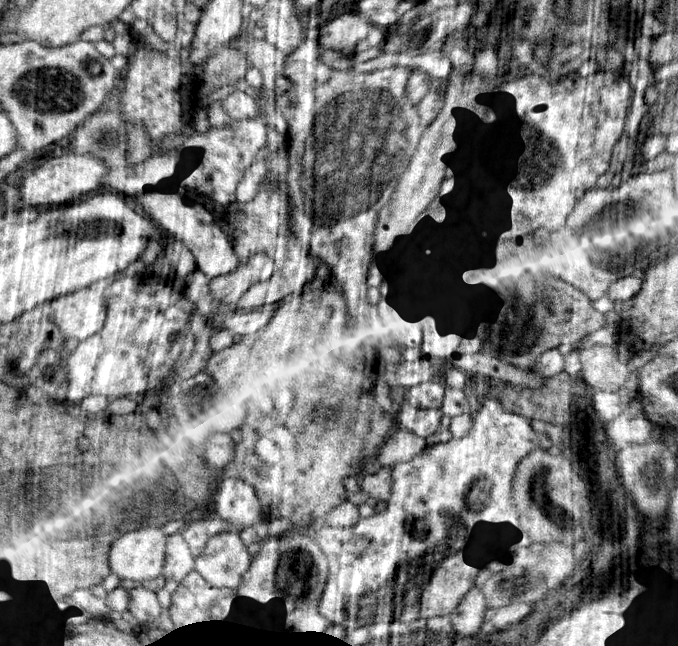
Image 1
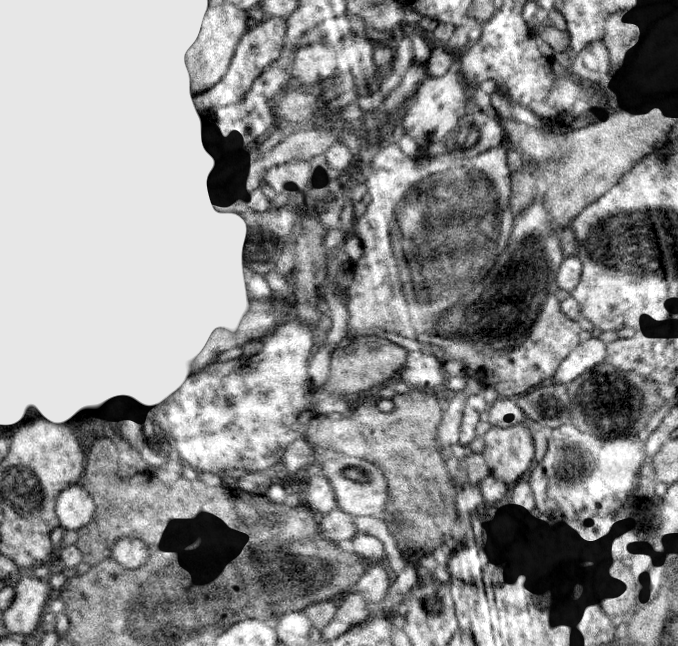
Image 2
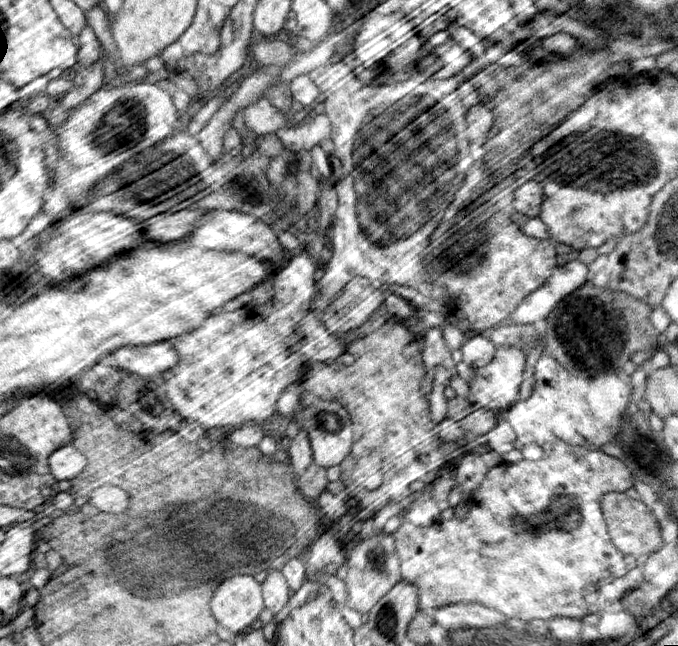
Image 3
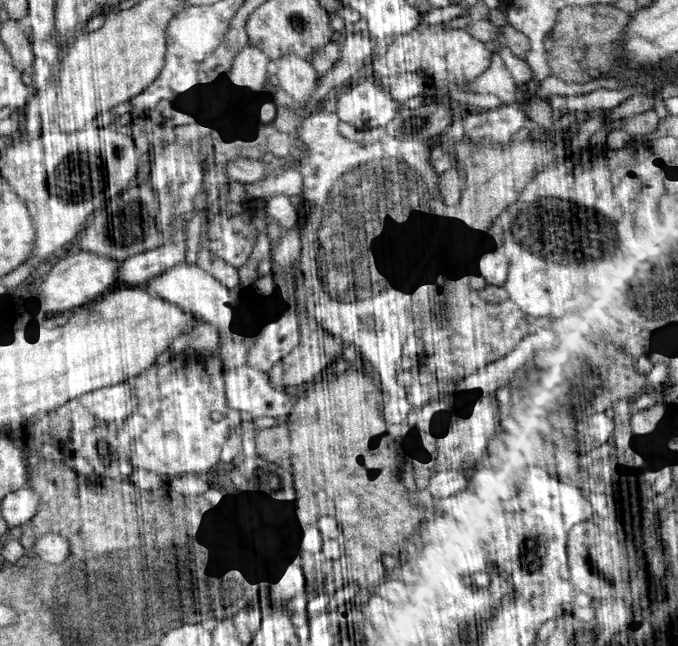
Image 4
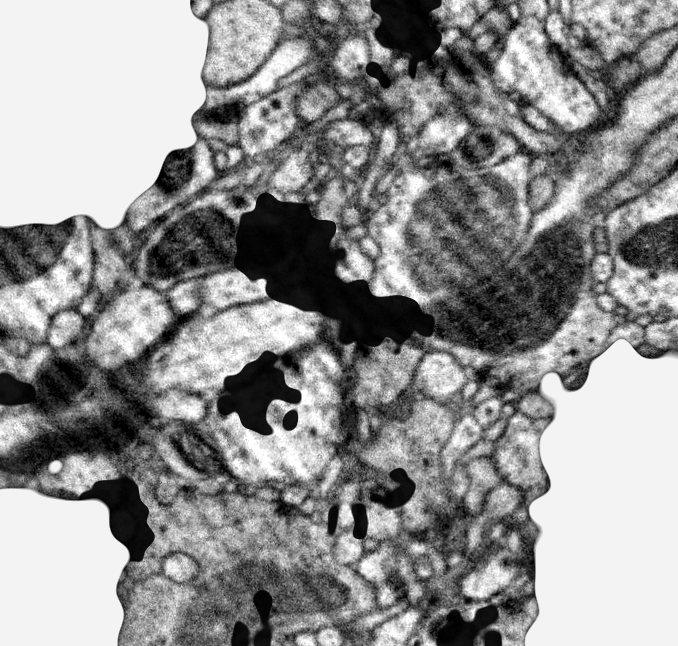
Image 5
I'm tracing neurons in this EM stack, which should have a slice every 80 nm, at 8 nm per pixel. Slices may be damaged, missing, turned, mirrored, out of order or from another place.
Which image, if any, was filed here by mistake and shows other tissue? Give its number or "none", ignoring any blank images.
none

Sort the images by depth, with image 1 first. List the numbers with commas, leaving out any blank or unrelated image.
1, 4, 3, 2, 5

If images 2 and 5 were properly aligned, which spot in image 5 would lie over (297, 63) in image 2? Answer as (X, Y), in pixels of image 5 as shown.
(331, 68)

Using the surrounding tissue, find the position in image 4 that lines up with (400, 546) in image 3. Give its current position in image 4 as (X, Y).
(376, 620)

